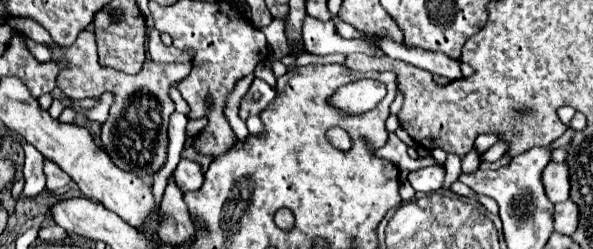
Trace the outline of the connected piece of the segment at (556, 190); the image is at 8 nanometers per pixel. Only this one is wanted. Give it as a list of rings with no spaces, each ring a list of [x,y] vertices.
[[[550,162],[542,172],[542,184],[544,184],[544,192],[546,192],[548,200],[552,200],[552,204],[568,200],[568,192],[570,192],[568,166]]]

